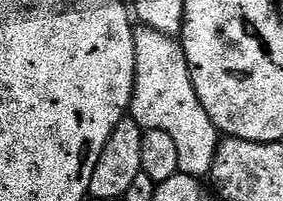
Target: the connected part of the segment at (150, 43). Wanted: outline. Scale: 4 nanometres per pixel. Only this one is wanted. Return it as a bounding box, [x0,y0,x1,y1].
[130,26,221,180]

